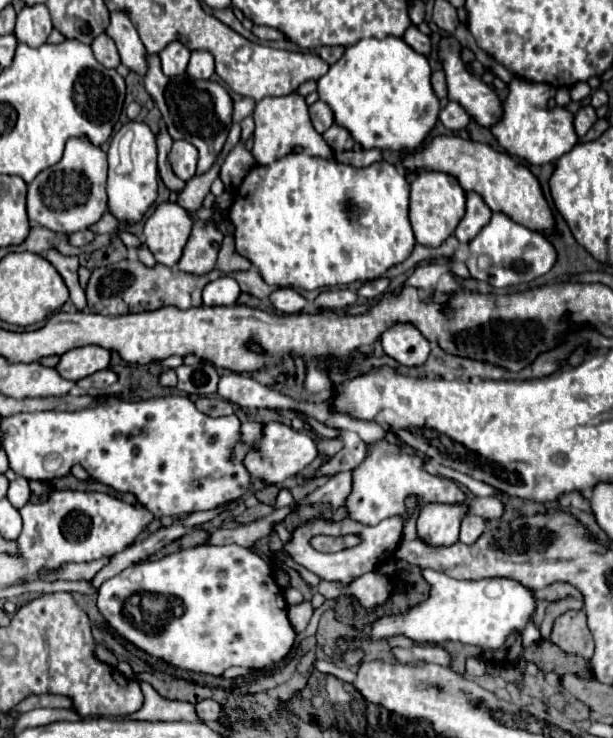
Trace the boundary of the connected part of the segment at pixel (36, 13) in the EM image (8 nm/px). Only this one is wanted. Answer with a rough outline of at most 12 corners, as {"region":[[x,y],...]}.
{"region":[[45,4],[17,14],[15,36],[31,48],[45,44],[53,24]]}

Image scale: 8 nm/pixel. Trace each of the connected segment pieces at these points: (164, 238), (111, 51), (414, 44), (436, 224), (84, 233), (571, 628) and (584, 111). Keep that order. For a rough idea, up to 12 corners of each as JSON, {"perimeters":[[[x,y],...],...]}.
{"perimeters":[[[163,202],[145,222],[145,246],[175,266],[193,220]],[[101,34],[91,44],[95,58],[117,68],[119,54],[115,42]],[[417,26],[405,32],[405,40],[415,52],[429,56],[431,40]],[[421,172],[409,218],[419,244],[441,246],[465,214],[453,176]],[[79,230],[67,236],[69,244],[85,246],[95,234],[91,230]],[[583,610],[555,620],[551,642],[591,658],[593,638]],[[585,106],[575,116],[579,138],[597,122],[593,106]]]}

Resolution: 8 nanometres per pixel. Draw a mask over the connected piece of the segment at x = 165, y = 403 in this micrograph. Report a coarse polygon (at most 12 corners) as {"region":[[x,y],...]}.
{"region":[[185,396],[1,420],[29,480],[73,464],[157,518],[251,486],[239,418]]}

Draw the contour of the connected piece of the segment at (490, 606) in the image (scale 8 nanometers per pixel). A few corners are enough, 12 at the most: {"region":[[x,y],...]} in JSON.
{"region":[[423,570],[429,598],[369,624],[371,640],[499,650],[537,610],[509,578]]}

